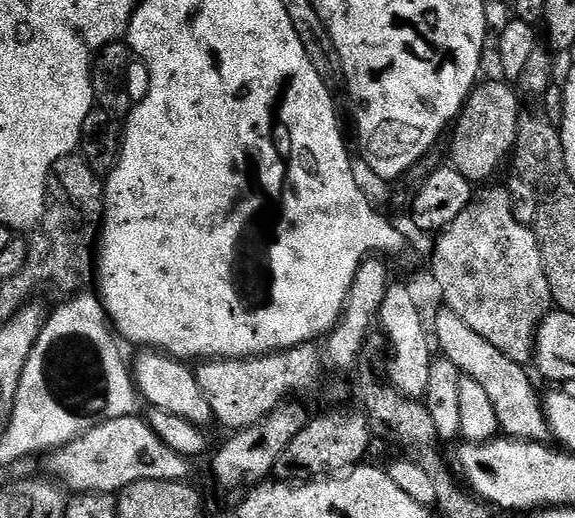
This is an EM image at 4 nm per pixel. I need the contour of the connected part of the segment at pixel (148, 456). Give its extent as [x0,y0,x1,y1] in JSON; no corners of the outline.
[45,416,189,495]

